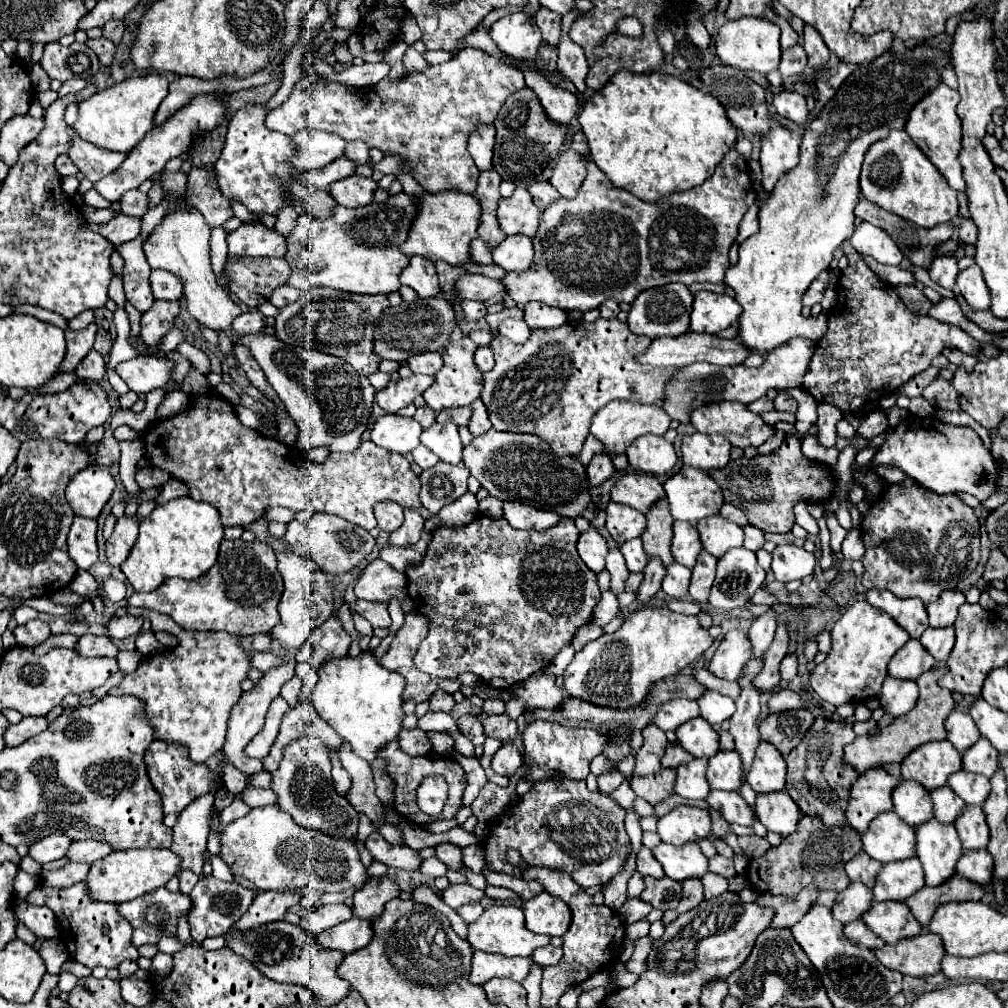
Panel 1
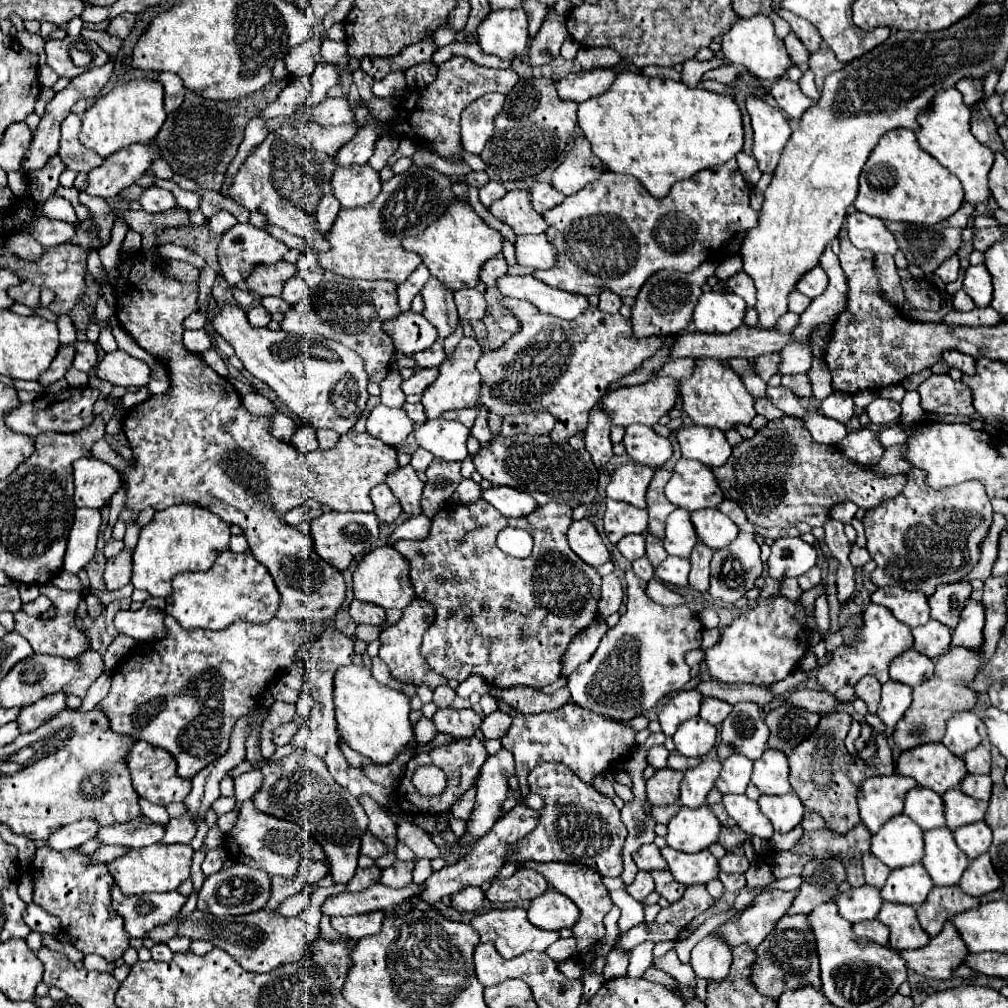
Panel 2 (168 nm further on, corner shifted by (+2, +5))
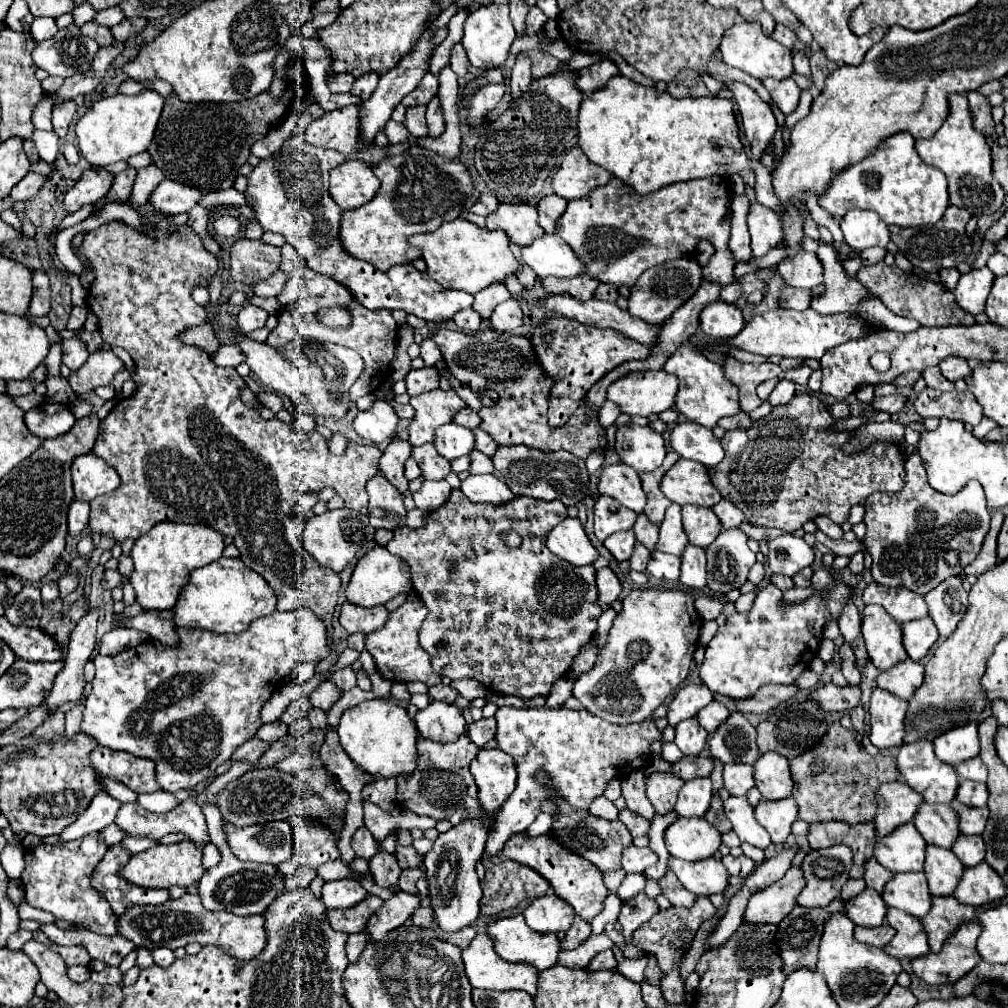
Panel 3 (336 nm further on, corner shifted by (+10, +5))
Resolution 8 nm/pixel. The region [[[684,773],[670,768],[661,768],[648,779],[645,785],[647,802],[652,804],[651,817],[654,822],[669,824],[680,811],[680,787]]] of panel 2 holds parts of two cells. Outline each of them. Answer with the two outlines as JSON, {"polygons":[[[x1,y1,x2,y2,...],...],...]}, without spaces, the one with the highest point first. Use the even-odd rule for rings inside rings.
{"polygons":[[[661,768,648,779,645,785,647,802,651,806,668,806,680,803,680,787,684,773,670,768]],[[680,803,671,804,668,806,653,806,651,807,651,817,654,822,659,822,660,824,669,824,670,819,680,811]]]}

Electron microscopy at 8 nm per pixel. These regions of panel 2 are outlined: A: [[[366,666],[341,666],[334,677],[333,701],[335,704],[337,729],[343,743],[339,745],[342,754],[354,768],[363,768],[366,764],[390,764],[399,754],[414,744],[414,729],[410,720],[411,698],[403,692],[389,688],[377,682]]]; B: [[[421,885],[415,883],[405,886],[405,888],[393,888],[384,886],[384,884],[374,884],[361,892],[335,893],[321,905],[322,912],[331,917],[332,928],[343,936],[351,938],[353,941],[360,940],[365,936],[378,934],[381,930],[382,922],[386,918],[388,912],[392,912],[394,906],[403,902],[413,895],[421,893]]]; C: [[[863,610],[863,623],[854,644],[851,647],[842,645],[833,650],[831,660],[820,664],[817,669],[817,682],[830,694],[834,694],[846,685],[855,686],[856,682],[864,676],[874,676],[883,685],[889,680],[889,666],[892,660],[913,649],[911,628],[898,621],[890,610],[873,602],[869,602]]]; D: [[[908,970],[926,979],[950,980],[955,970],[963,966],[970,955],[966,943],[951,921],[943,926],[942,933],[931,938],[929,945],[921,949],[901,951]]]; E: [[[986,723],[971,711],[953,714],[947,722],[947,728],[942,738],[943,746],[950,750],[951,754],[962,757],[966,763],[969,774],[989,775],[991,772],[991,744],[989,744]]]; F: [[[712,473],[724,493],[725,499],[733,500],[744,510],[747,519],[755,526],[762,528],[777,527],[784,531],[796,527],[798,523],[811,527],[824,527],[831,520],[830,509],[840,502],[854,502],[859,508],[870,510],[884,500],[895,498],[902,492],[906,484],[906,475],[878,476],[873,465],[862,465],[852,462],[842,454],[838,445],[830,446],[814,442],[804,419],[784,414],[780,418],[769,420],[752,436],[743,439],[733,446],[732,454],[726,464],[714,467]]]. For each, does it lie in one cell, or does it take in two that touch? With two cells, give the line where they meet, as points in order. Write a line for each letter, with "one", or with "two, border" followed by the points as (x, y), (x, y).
A: two, border (343, 743), (365, 756), (371, 762)
B: two, border (387, 912), (384, 909), (377, 909), (365, 913), (331, 917)
C: one
D: one
E: two, border (987, 742), (983, 742), (961, 756)
F: one

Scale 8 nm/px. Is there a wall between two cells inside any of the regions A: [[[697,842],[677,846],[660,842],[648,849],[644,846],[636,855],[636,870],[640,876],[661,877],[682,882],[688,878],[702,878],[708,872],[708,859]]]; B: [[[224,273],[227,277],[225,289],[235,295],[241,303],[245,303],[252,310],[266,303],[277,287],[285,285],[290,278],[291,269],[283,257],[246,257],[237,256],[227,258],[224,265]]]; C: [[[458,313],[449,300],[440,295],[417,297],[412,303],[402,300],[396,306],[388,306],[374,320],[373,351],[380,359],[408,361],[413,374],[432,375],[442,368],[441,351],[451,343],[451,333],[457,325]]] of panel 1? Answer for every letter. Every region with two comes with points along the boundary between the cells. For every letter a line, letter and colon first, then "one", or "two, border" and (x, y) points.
A: two, border (651, 849), (651, 854), (659, 863), (665, 875)
B: one
C: two, border (440, 353), (436, 351), (419, 352), (413, 354), (407, 360)

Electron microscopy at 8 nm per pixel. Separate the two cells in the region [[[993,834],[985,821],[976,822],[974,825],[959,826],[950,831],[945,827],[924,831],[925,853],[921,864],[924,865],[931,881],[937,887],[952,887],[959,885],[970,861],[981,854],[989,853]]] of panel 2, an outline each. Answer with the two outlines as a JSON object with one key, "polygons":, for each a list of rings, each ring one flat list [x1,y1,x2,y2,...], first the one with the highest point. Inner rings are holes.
{"polygons":[[[985,821,974,825,959,826,953,831,954,841,969,861,978,858,981,854,989,853,993,834]],[[945,827,924,831,924,865,937,887,959,885,970,863,954,841,953,831]]]}

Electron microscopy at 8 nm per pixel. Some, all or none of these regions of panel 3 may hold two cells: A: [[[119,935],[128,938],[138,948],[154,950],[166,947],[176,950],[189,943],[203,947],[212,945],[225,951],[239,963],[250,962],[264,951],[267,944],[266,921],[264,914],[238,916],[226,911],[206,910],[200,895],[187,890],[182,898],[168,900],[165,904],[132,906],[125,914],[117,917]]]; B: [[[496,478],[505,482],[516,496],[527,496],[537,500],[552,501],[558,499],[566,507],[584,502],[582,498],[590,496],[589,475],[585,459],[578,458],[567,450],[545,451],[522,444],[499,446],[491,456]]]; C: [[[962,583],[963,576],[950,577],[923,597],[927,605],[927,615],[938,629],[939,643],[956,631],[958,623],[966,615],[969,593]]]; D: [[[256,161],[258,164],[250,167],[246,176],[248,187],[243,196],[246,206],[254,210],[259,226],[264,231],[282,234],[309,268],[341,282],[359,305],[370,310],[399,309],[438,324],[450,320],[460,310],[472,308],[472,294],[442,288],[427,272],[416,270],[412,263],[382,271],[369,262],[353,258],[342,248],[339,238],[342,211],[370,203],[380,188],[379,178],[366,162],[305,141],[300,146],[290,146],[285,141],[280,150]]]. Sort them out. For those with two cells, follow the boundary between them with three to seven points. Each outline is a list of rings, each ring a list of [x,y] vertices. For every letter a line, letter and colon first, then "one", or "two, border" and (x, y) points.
A: one
B: one
C: one
D: two, border (347, 158), (336, 165), (328, 174), (329, 195), (342, 210)

